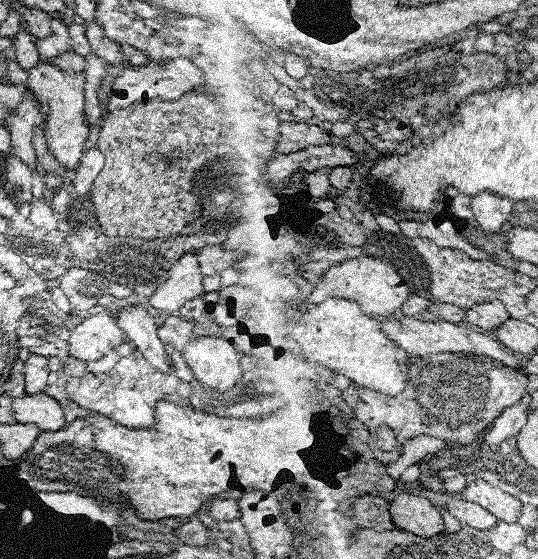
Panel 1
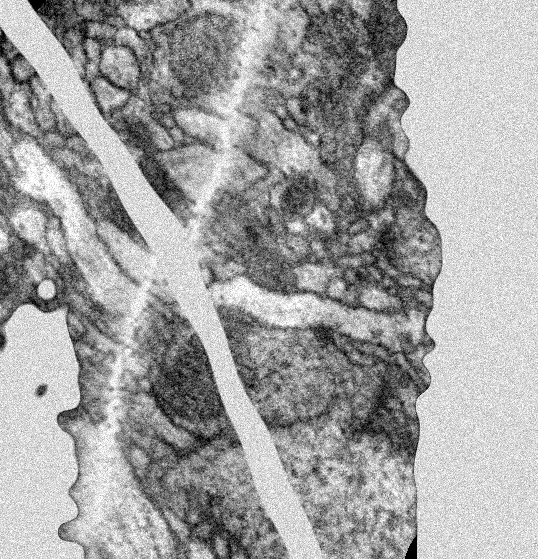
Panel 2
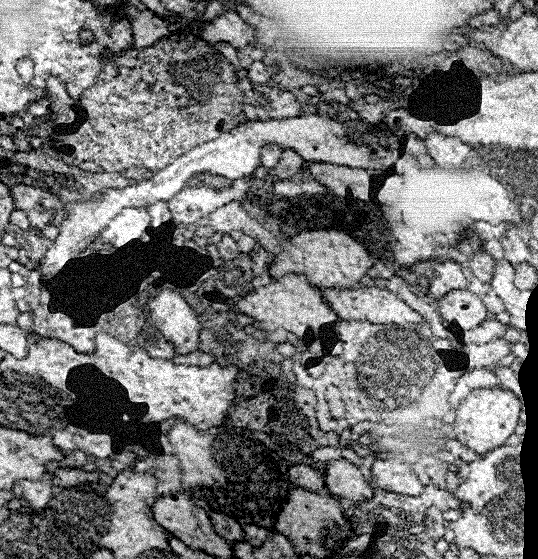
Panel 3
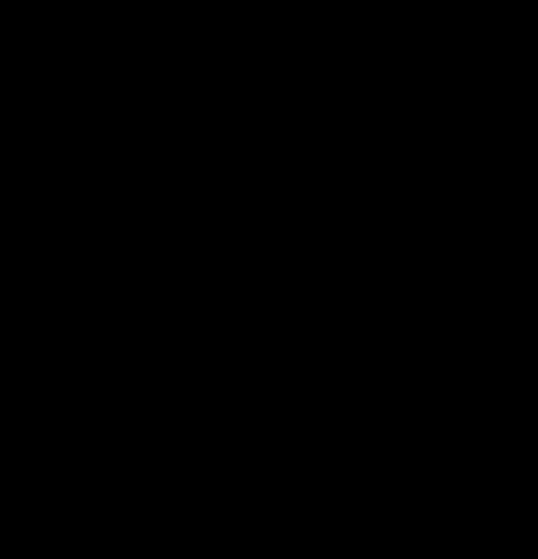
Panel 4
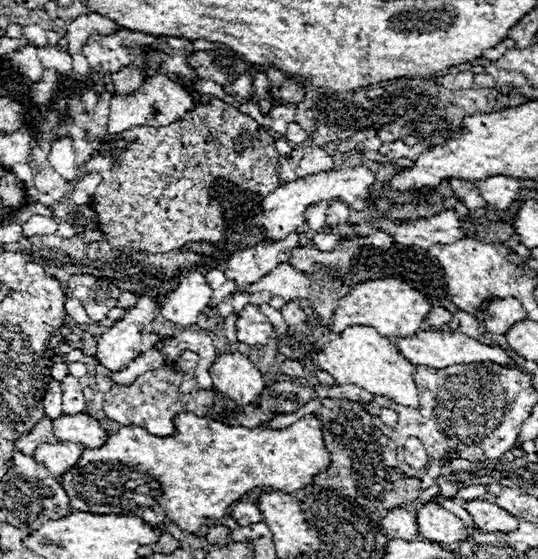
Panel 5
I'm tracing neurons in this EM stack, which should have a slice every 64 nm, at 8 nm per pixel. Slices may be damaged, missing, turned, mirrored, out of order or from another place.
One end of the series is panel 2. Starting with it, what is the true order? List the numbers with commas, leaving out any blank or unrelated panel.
2, 3, 5, 1

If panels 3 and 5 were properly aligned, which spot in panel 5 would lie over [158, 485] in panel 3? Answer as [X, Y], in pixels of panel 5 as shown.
[249, 555]

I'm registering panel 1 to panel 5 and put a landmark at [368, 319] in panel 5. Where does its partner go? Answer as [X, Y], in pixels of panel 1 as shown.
[350, 293]

